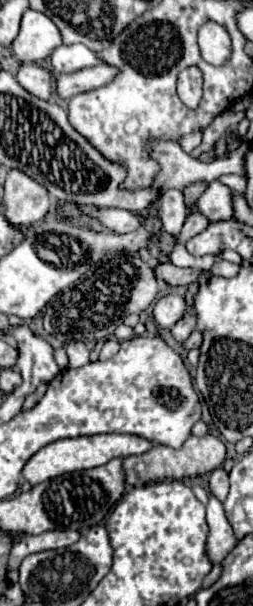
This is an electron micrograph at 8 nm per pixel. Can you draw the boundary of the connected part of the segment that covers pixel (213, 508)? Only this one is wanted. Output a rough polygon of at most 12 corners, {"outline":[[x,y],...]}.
{"outline":[[212,494],[206,504],[210,534],[206,556],[220,564],[236,546],[222,504]]}

